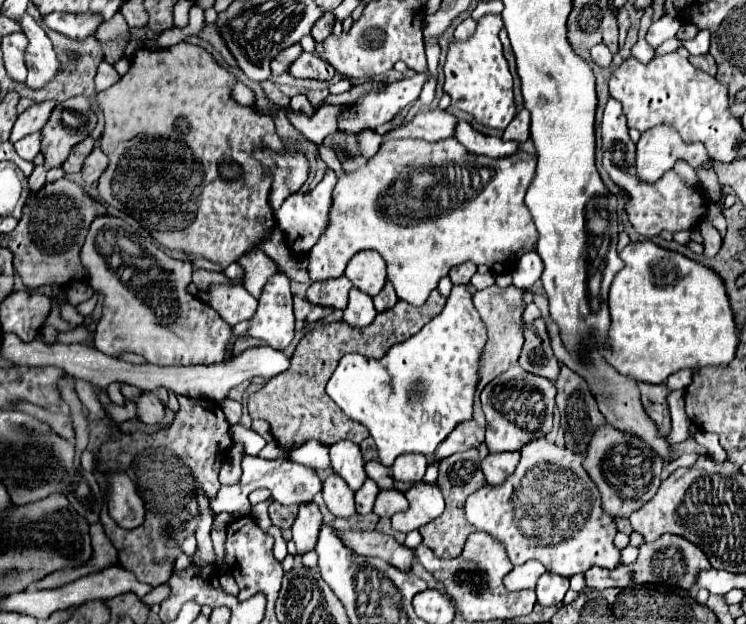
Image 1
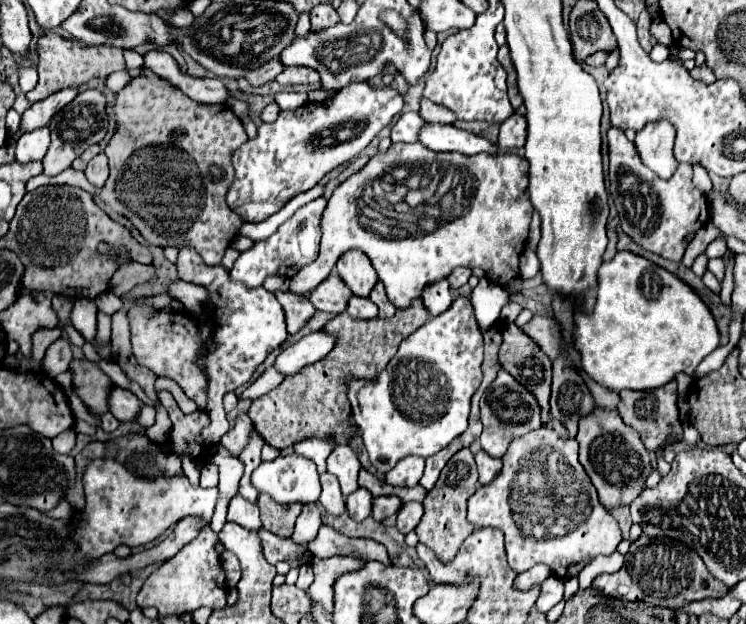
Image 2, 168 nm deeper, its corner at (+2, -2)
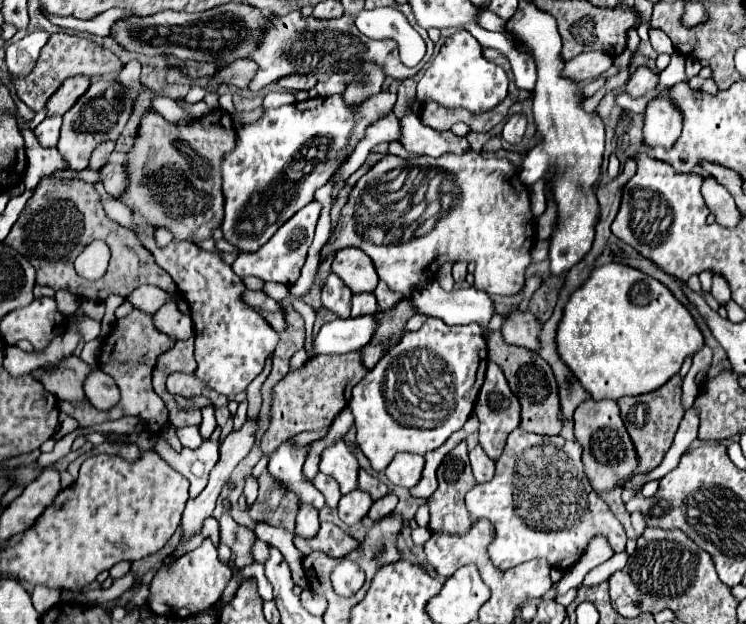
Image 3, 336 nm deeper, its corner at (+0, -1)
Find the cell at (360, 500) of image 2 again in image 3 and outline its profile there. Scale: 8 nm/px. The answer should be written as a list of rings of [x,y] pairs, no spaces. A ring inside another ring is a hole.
[[[356,489],[348,495],[342,495],[338,503],[338,515],[346,525],[356,525],[362,521],[362,517],[366,517],[370,505],[372,505],[370,495],[366,495],[366,491]]]

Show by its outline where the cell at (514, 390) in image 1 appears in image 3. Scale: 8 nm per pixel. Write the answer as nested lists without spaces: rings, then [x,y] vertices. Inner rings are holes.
[[[488,361],[488,371],[486,371],[486,379],[484,379],[484,385],[478,393],[478,399],[476,399],[476,407],[474,407],[478,419],[480,419],[480,445],[482,449],[486,451],[486,455],[490,459],[498,459],[502,449],[504,449],[504,443],[506,443],[506,437],[520,425],[520,401],[518,397],[510,391],[510,385],[502,373],[500,367],[496,367],[496,363]]]

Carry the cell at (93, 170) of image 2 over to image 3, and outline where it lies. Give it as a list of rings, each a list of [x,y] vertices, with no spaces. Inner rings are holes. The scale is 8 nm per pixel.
[[[106,163],[104,167],[100,167],[100,179],[106,187],[108,193],[112,195],[118,195],[124,185],[126,185],[126,175],[124,175],[124,167],[122,165],[112,165],[112,163]]]

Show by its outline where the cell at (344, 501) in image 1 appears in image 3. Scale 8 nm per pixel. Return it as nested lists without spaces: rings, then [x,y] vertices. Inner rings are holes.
[[[318,473],[318,475],[314,477],[314,485],[316,485],[316,487],[322,491],[322,495],[326,497],[326,505],[332,507],[332,509],[336,509],[340,497],[342,497],[336,479],[334,479],[334,477],[328,477],[328,475],[324,475],[324,473]]]

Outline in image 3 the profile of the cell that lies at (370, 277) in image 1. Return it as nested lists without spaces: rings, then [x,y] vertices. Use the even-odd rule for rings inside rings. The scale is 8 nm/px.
[[[346,247],[334,255],[332,271],[352,289],[352,293],[372,293],[378,285],[378,273],[372,259],[358,247]]]

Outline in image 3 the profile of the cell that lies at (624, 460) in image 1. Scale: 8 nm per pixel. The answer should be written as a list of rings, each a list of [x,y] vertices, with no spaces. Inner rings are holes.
[[[588,399],[580,403],[578,409],[574,411],[574,435],[576,435],[576,441],[584,447],[584,453],[582,453],[584,473],[590,479],[596,493],[604,493],[620,487],[620,481],[628,479],[638,467],[636,447],[624,427],[616,401]]]

